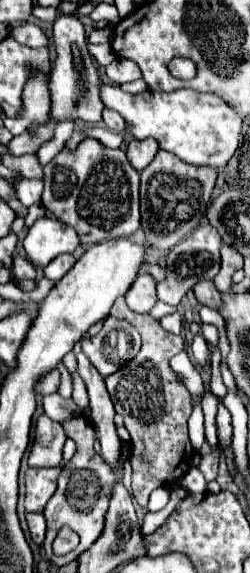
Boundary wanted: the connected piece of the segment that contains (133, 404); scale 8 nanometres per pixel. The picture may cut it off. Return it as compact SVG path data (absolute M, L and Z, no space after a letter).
M124 297L116 299L110 315L130 321L142 335L142 349L120 371L106 377L106 387L114 409L124 417L124 427L130 433L130 465L132 493L140 507L148 505L148 497L158 487L172 487L192 467L194 447L188 439L188 417L192 413L190 393L180 377L170 369L170 359L184 351L184 339L164 331L160 321L150 315L140 315L128 309Z

